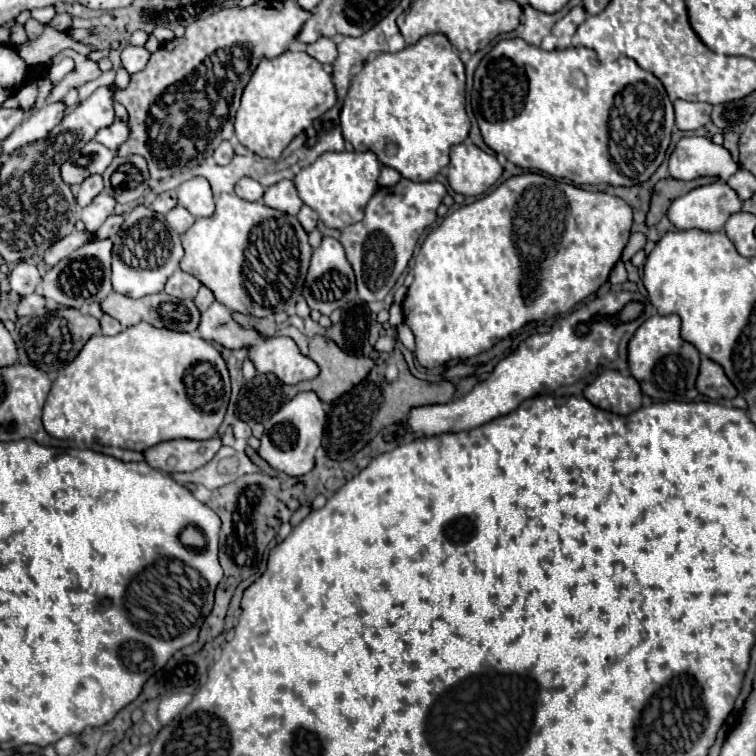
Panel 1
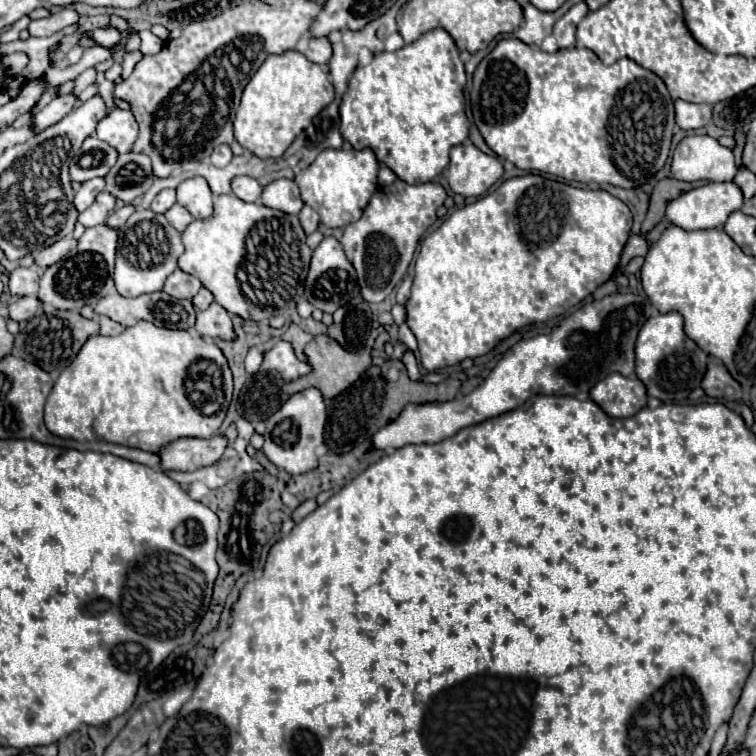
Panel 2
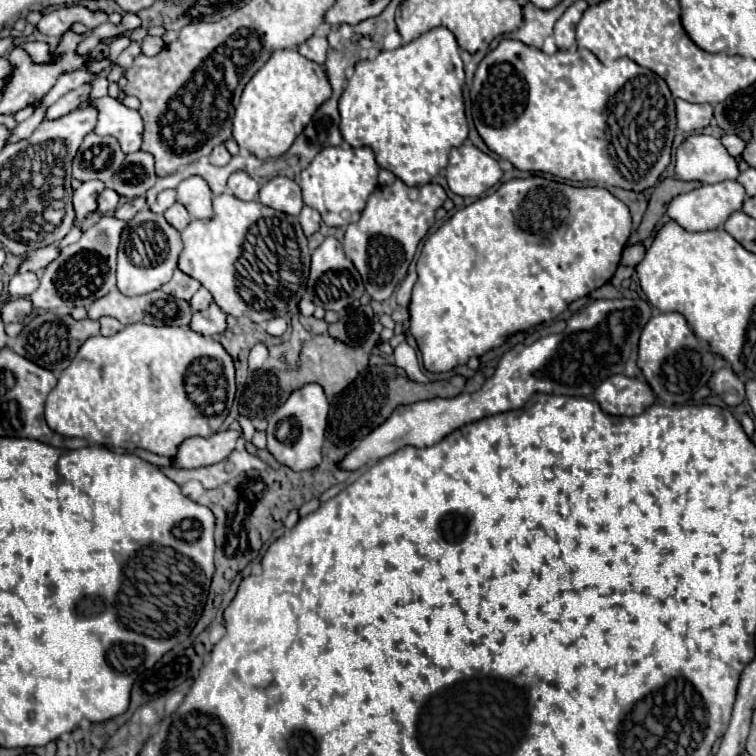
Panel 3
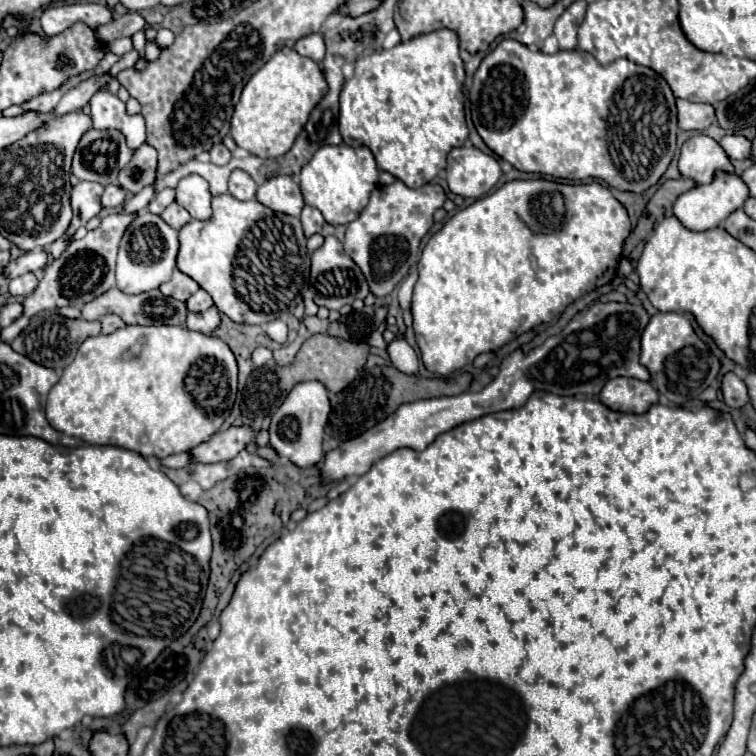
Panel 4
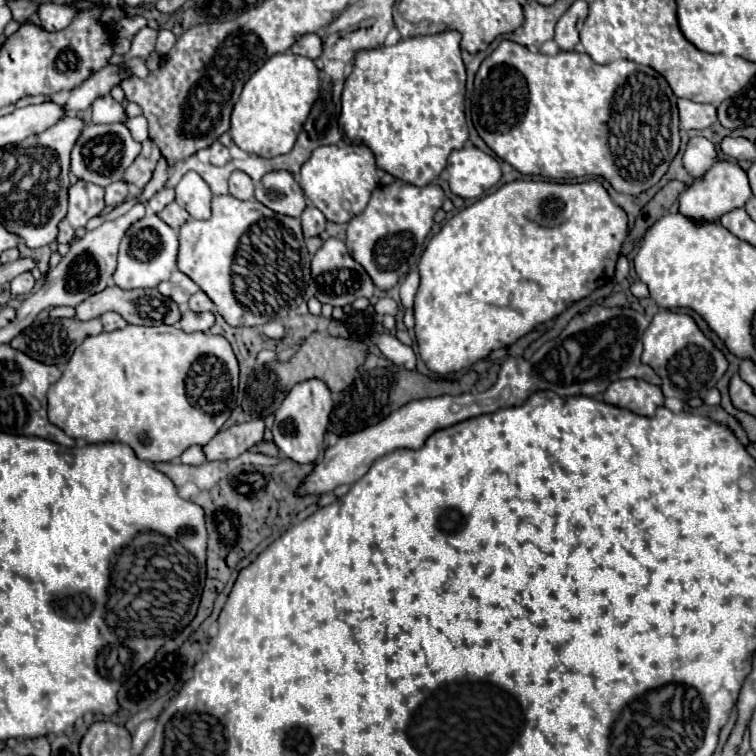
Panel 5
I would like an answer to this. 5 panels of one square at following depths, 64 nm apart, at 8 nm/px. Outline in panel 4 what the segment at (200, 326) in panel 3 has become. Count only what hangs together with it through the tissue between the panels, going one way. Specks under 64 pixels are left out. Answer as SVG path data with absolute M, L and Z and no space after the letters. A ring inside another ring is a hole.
M212 308L212 310L206 310L206 312L198 312L198 314L196 312L188 312L184 326L188 330L210 334L218 324L220 324L220 314L218 314L216 308Z

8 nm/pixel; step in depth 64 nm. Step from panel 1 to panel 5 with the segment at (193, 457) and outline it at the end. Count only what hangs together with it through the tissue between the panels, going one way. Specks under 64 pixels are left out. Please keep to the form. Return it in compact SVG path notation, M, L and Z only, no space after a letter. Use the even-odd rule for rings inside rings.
M250 420L244 424L234 424L228 430L220 430L206 446L206 458L208 460L228 460L244 454L254 444L262 442L266 424L264 420Z

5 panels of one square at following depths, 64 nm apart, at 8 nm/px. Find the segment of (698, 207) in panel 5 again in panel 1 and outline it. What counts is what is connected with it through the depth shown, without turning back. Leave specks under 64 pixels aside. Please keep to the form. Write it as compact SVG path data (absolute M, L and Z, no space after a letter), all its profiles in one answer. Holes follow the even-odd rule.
M712 182L686 192L668 208L668 220L678 230L722 230L726 220L740 212L742 200L726 182Z

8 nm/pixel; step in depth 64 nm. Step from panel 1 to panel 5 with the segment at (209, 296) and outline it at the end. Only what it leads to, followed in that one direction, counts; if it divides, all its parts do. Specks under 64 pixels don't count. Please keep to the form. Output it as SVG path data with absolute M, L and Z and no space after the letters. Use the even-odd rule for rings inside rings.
M198 290L198 292L190 298L188 306L190 306L190 310L194 310L194 312L214 312L212 300L210 300L202 290Z

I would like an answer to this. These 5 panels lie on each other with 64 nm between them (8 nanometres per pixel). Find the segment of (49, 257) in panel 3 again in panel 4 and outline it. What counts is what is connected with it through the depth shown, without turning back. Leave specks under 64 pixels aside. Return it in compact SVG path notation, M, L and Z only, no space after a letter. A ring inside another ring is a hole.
M38 248L38 250L26 252L26 254L20 256L18 260L12 260L12 262L4 268L4 276L16 278L16 276L26 274L26 272L36 272L36 270L40 270L44 264L46 264L46 252L44 252L42 248Z

